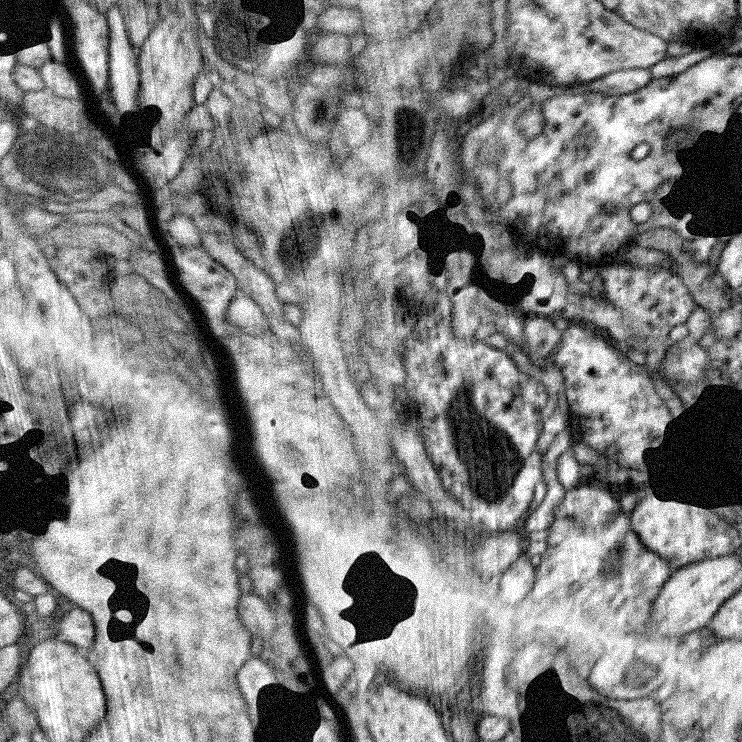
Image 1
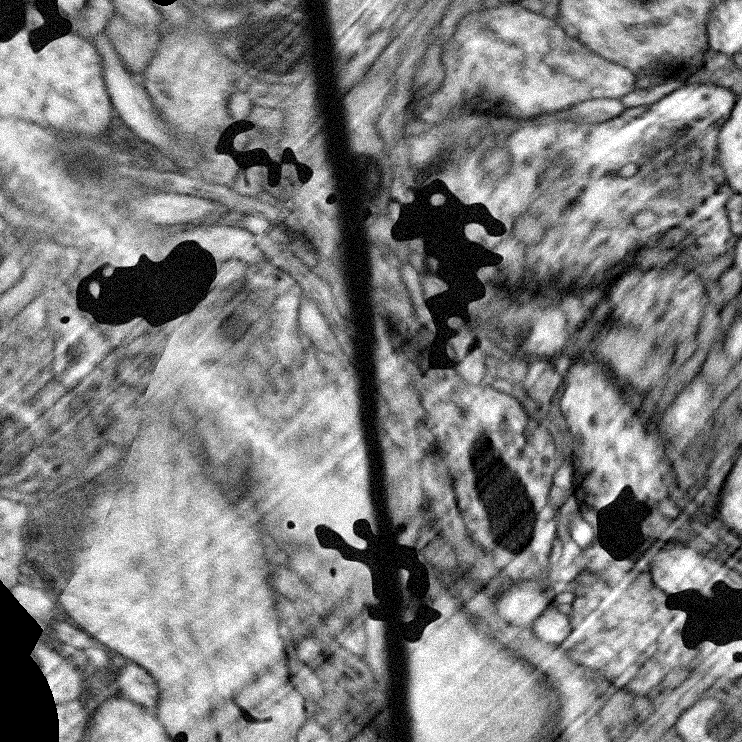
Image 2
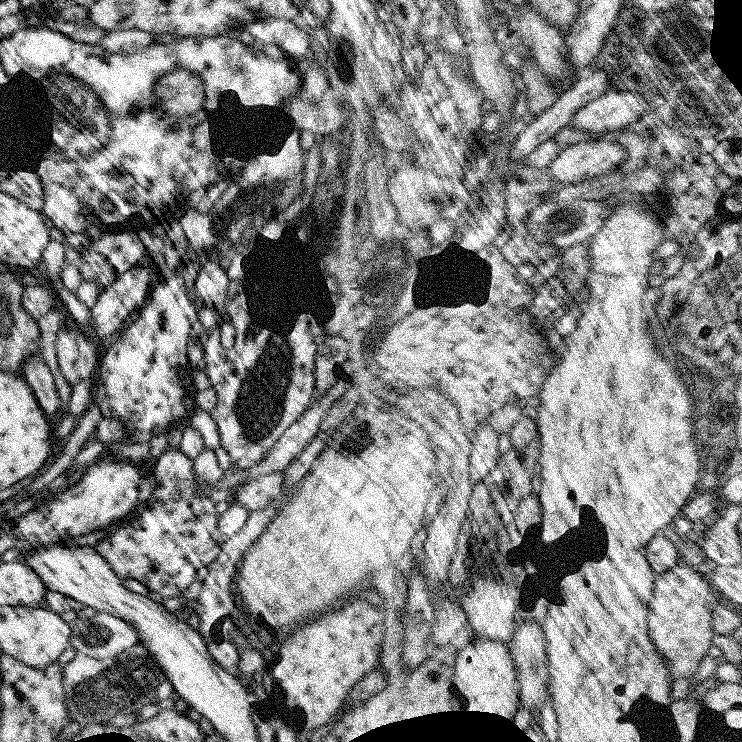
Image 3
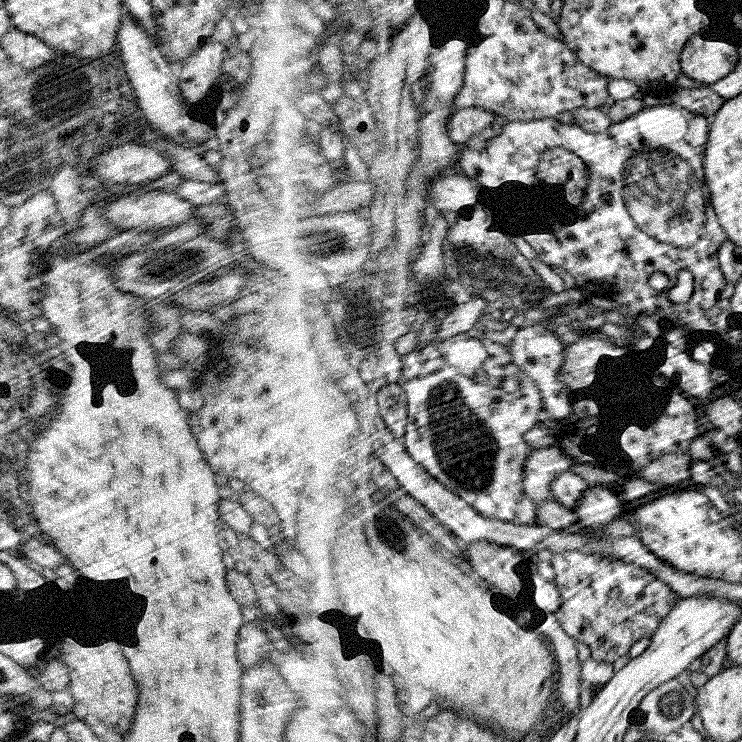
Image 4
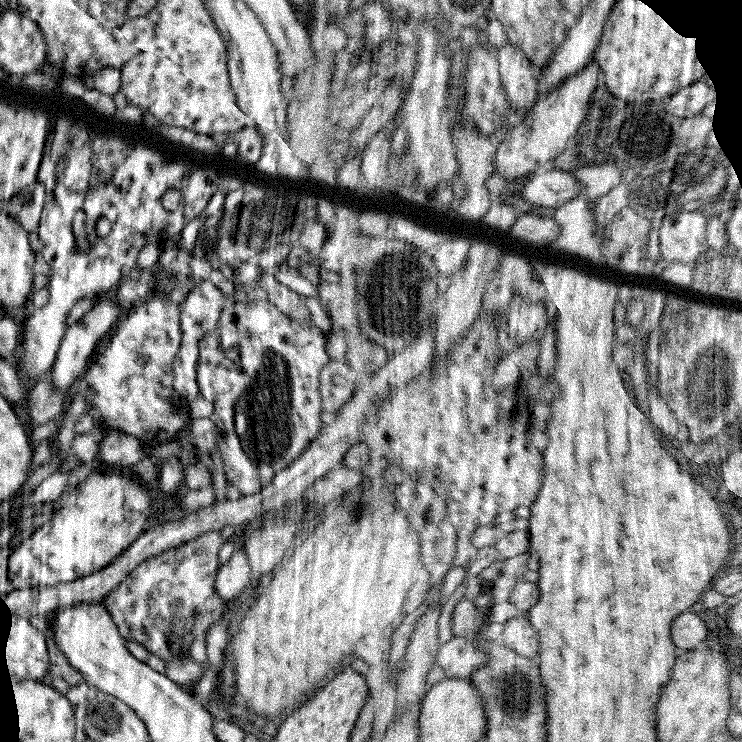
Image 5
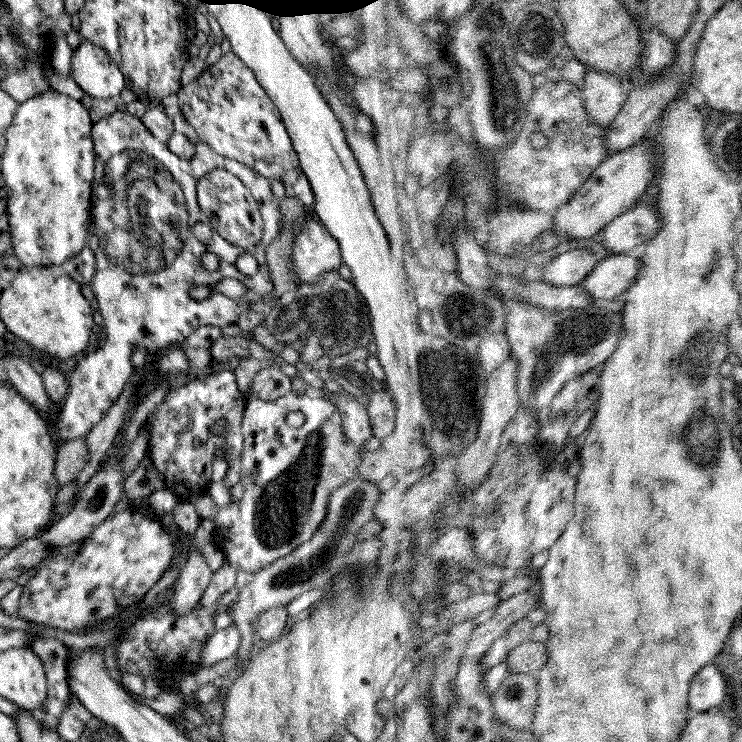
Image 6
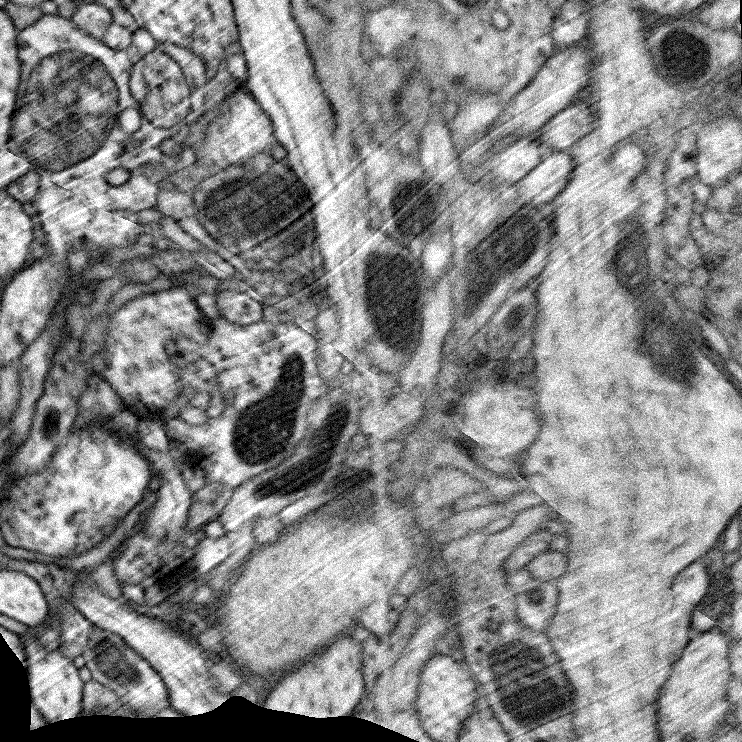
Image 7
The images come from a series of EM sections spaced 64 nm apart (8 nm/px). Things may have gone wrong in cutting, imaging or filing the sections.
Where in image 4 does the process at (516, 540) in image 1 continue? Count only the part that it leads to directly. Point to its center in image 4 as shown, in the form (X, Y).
(501, 571)

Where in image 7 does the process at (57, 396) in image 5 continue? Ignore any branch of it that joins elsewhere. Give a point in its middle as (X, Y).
(5, 386)

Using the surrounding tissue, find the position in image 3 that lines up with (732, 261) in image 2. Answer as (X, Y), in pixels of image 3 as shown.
(49, 234)

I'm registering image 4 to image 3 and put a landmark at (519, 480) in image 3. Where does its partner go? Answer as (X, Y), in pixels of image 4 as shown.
(245, 564)

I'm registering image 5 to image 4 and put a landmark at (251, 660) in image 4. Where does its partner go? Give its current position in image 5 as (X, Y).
(524, 656)

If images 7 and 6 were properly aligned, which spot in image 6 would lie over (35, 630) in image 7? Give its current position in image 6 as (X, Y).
(32, 713)

